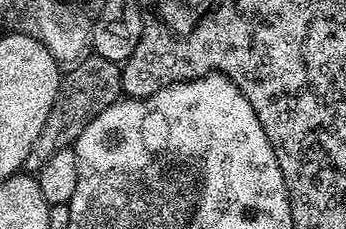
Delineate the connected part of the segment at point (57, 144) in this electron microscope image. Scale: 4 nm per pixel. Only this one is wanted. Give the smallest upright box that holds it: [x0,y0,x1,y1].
[22,54,122,174]

